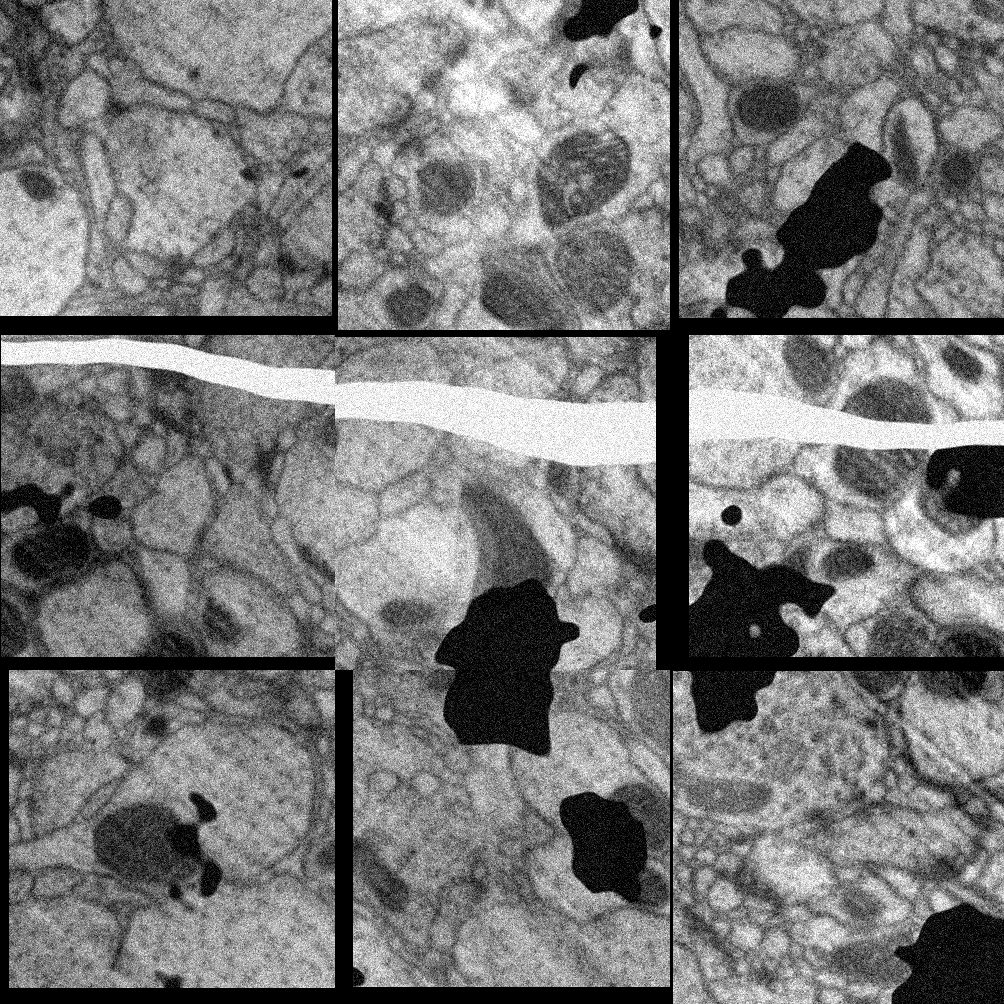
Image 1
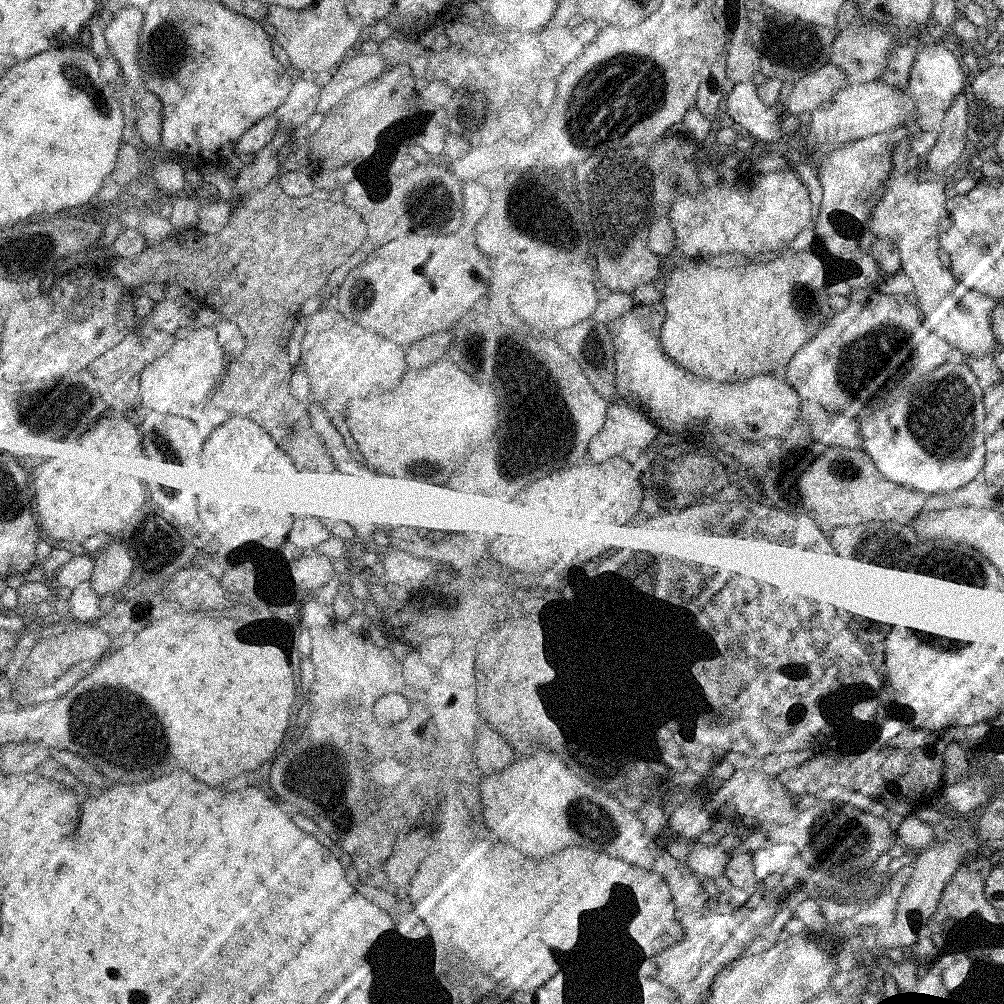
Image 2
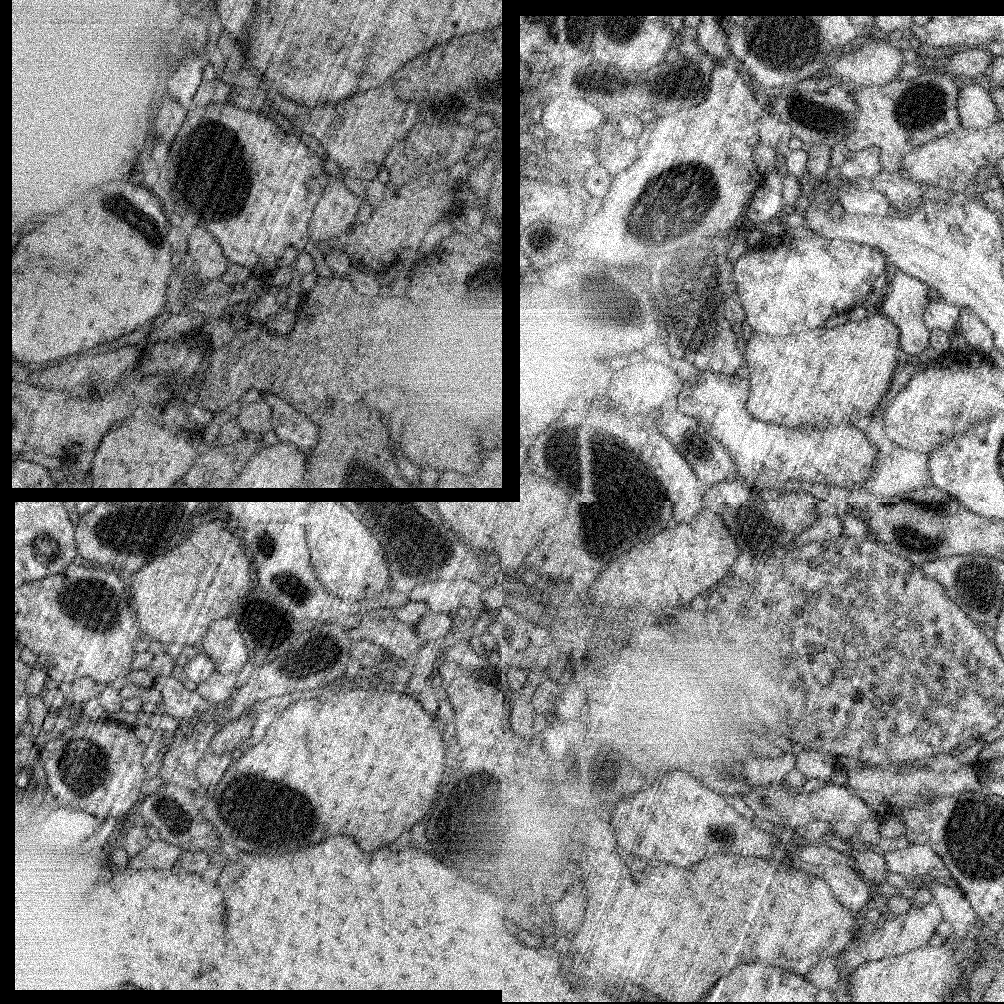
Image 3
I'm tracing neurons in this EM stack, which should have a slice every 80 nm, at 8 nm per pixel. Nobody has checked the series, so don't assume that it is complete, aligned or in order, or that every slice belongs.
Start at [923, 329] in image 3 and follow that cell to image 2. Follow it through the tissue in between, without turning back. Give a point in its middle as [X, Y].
[853, 179]

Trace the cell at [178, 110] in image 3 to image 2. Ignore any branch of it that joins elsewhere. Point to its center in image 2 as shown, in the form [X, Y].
[121, 35]

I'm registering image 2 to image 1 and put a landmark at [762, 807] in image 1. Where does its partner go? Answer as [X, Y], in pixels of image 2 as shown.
[742, 730]

